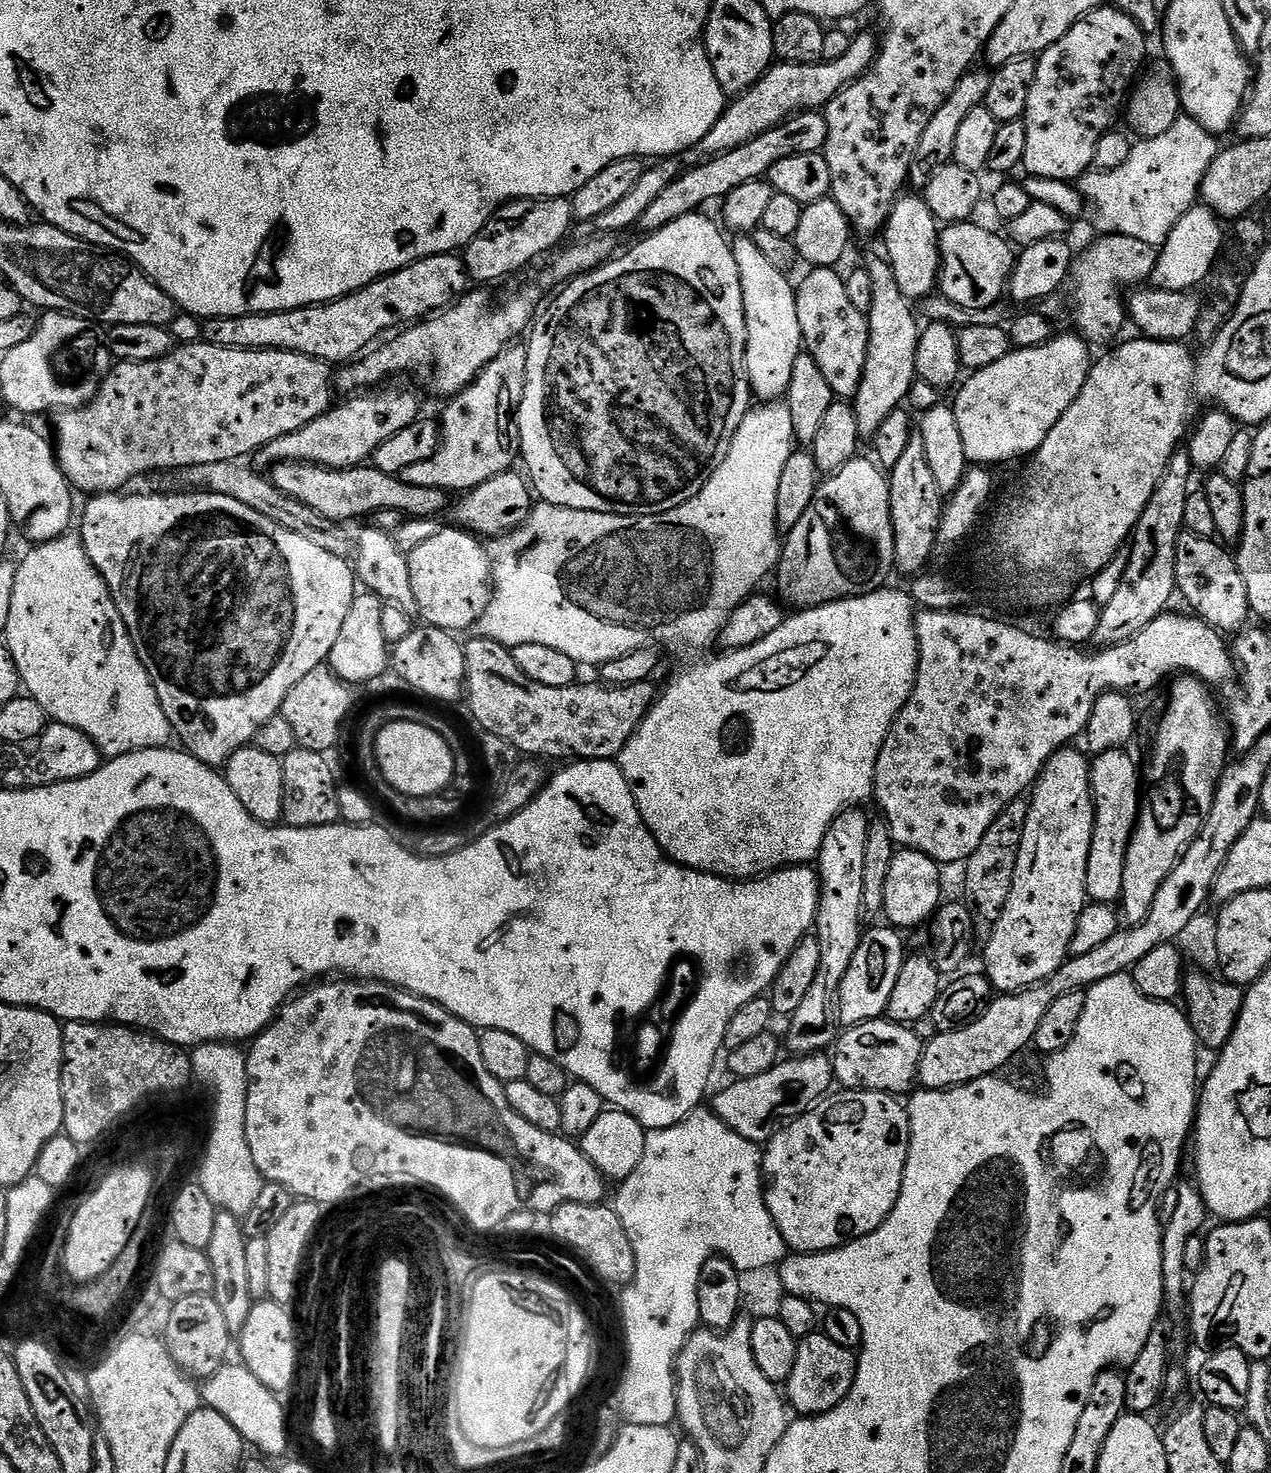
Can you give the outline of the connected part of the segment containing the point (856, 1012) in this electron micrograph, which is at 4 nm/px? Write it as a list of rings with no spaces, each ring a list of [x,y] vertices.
[[[891,926],[872,928],[860,937],[858,950],[854,950],[854,959],[846,978],[842,978],[840,993],[836,995],[836,1012],[841,1025],[865,1024],[867,1020],[881,1019],[887,1013],[890,994],[898,983],[898,974],[902,971],[906,949],[899,931]]]

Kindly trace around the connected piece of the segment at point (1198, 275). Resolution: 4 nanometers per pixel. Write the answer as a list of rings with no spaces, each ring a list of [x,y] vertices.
[[[1193,206],[1185,216],[1178,218],[1178,226],[1170,230],[1170,238],[1159,245],[1157,265],[1150,277],[1151,287],[1161,288],[1163,292],[1196,290],[1192,288],[1198,287],[1211,274],[1224,248],[1223,226],[1216,213],[1203,206]]]

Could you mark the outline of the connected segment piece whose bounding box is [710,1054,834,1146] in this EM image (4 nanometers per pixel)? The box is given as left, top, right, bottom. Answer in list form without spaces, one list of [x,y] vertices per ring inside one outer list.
[[[827,1055],[784,1058],[766,1070],[766,1074],[757,1074],[755,1078],[745,1080],[735,1079],[727,1090],[711,1097],[710,1108],[718,1119],[734,1130],[734,1134],[764,1146],[787,1121],[795,1120],[825,1099],[830,1092],[828,1087],[833,1087],[833,1084],[832,1062]]]

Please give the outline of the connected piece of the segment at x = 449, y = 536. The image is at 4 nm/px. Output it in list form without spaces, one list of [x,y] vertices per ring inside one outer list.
[[[444,526],[434,538],[407,553],[410,566],[410,582],[414,585],[414,598],[418,598],[419,619],[425,625],[441,628],[444,632],[461,634],[468,627],[479,625],[486,606],[492,600],[492,567],[488,561],[488,549],[473,533],[455,526]]]

